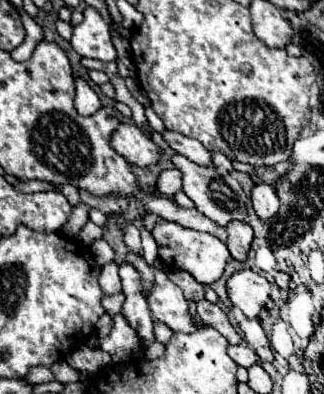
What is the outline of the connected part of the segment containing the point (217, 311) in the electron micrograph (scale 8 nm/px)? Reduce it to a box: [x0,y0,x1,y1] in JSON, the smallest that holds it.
[196,299,242,345]

